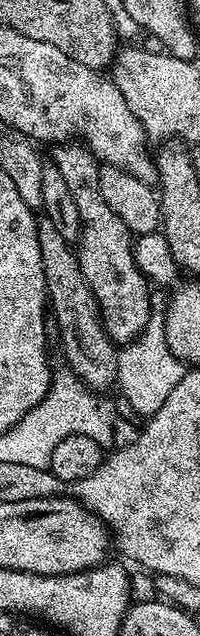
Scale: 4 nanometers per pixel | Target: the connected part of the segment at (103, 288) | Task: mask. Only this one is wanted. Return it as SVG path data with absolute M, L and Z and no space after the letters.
M78 141L59 143L53 151L53 165L60 169L80 213L82 232L76 240L80 273L84 273L84 281L88 281L88 289L92 289L96 297L102 324L110 340L116 345L128 344L142 332L144 325L148 325L152 310L152 287L145 273L136 265L135 240L124 221L120 221L120 217L116 217L116 213L112 213L112 208L105 203L104 197L100 197L100 164L93 153Z

